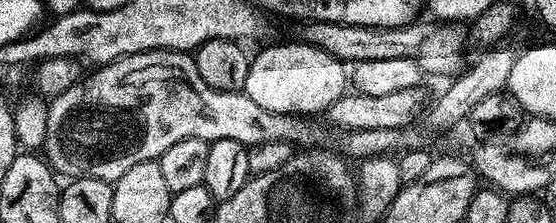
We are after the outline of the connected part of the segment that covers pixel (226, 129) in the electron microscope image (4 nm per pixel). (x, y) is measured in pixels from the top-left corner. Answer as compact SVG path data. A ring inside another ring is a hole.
M145 51L135 55L123 55L113 63L91 71L94 71L91 75L89 72L76 85L72 85L72 89L53 96L48 103L46 136L41 150L51 168L59 176L66 175L67 180L103 179L112 185L117 179L124 177L124 173L128 173L132 165L140 165L140 161L149 159L156 161L162 156L164 149L188 137L205 139L209 144L221 139L240 141L247 148L264 145L264 141L284 141L293 143L298 149L314 149L319 145L334 149L343 138L341 150L350 161L382 157L387 153L394 153L390 151L398 153L410 147L411 138L406 129L360 129L345 134L338 129L325 131L320 124L314 123L318 121L313 118L260 109L260 105L256 105L256 101L252 101L252 97L242 91L212 89L206 84L204 77L200 77L200 69L196 69L193 54L184 51Z

